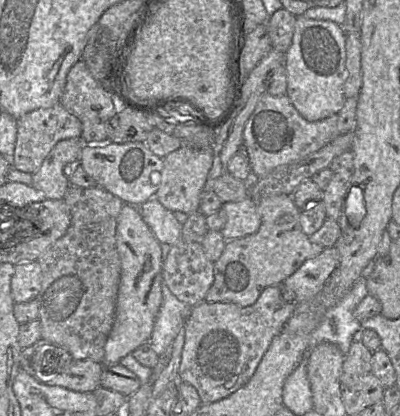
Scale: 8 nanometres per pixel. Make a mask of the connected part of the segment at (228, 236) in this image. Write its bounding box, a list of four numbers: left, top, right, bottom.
[220,196,260,241]

